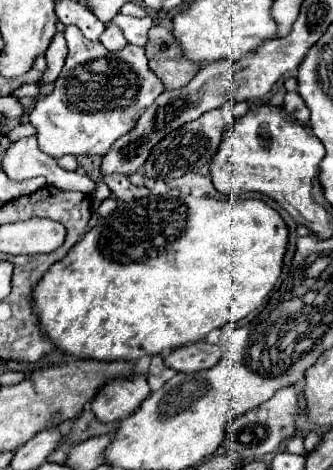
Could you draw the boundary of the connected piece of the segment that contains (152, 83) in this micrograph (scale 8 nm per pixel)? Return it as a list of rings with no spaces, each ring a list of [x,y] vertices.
[[[72,24],[66,26],[64,34],[68,44],[68,56],[56,80],[56,88],[50,96],[38,100],[30,114],[32,126],[36,126],[38,130],[38,146],[44,154],[52,158],[60,158],[64,154],[104,156],[110,150],[112,142],[116,142],[116,138],[122,138],[124,134],[128,134],[128,130],[132,130],[132,126],[136,126],[140,114],[148,110],[148,106],[152,106],[152,102],[164,92],[164,84],[160,82],[160,78],[156,78],[156,74],[150,72],[144,48],[126,44],[126,48],[122,48],[120,52],[108,52],[100,42],[86,40],[80,28]]]

